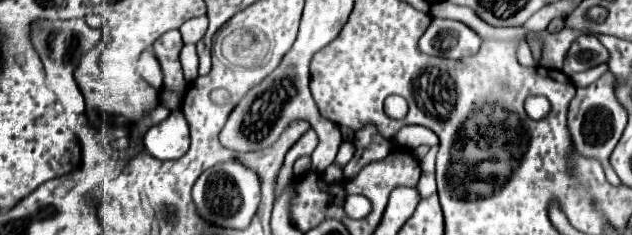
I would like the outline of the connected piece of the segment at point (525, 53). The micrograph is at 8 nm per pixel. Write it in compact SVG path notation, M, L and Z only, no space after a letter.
M521 43L519 51L517 51L517 57L519 57L519 63L525 65L525 67L537 67L539 61L535 61L535 57L531 55L531 49L527 43Z

